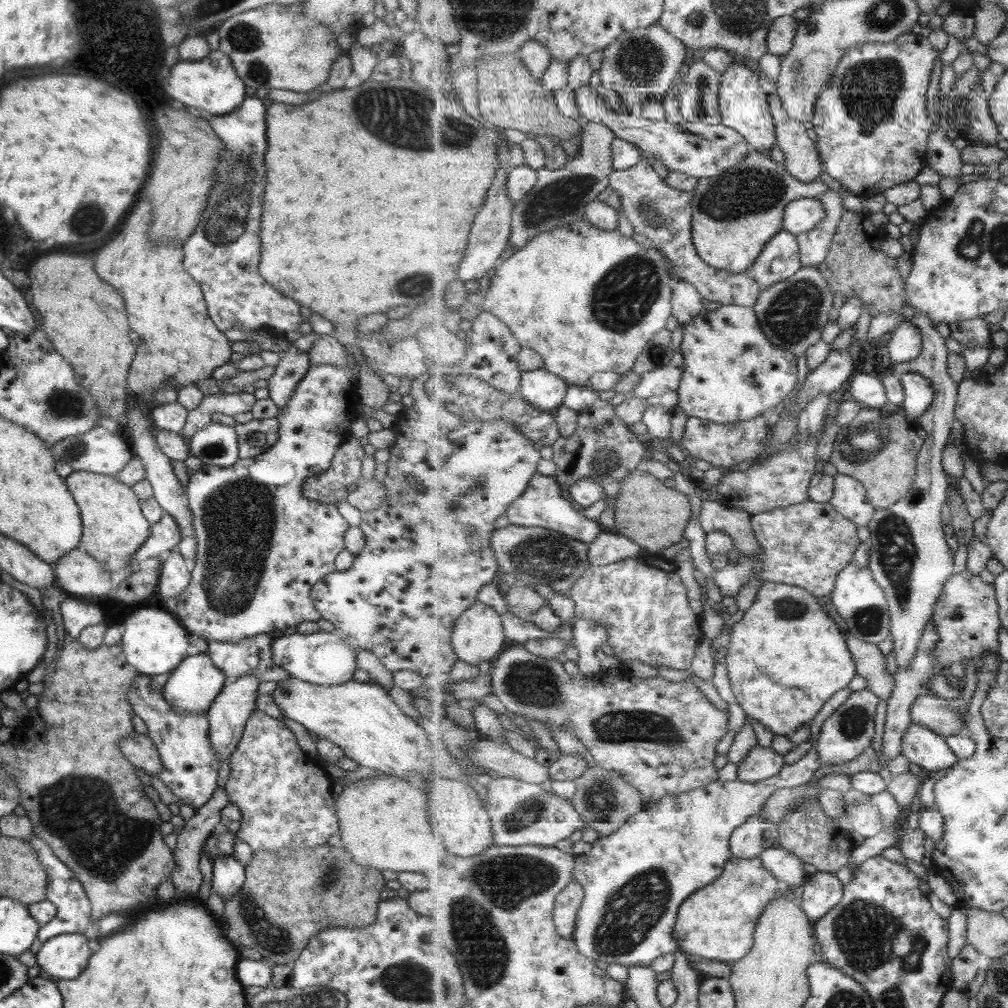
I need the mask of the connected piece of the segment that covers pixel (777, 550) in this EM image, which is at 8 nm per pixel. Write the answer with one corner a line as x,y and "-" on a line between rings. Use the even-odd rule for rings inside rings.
809,500
797,505
773,509
771,512
752,514
751,522
753,534
761,545
761,553
759,553
759,557
751,557
751,559
740,555
735,565
727,564
721,571
713,572
713,579
721,596
729,594
737,600
736,596
742,586
751,577
757,577
762,582
773,581
800,586
818,598
827,596
834,592
838,574
850,565
861,543
857,538
858,527
855,523
849,518
845,518
830,503
823,504

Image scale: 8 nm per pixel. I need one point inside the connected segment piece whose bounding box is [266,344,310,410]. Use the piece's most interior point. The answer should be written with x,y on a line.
292,364

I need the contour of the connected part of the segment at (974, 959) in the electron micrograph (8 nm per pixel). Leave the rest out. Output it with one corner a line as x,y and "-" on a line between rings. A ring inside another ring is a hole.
972,944
965,945
963,952
954,956
951,968
951,983
957,991
967,990
967,987
979,970
989,965
990,959
987,955
980,953

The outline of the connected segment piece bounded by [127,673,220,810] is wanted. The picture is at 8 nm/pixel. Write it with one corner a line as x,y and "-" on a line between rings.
138,673
132,680
127,700
131,705
133,714
139,716
145,724
146,735
157,749
161,761
161,771
157,774
158,779
177,798
194,810
203,806
203,803
211,798
212,792
217,788
216,780
220,765
207,738
206,713
175,714
163,698
161,689
150,686
150,678

